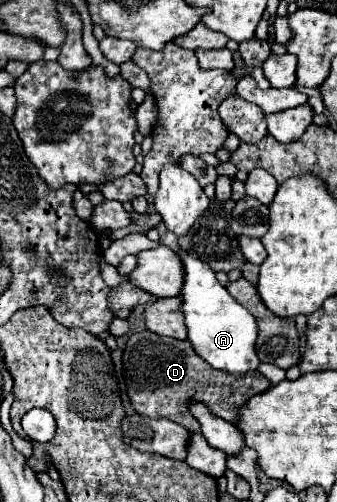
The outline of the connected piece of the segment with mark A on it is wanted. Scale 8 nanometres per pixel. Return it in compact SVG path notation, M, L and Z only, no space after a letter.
M185 251L179 255L185 265L185 285L181 291L185 325L189 331L189 343L197 355L205 359L213 369L221 369L233 375L257 371L261 361L255 351L255 341L259 335L255 317L243 305L239 305L223 285L219 285L215 271L207 263L187 255Z

